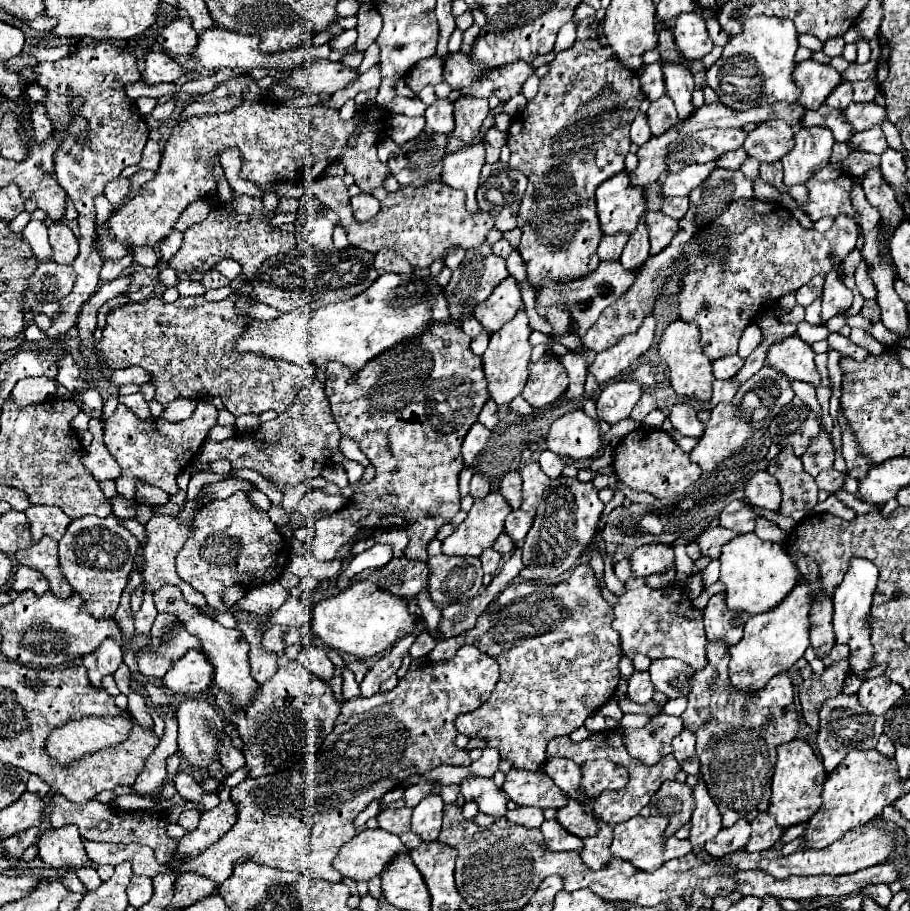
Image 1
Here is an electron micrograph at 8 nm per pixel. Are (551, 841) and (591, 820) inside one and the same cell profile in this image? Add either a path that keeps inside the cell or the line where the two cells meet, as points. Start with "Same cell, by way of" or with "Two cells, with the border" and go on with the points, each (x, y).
Two cells, with the border (556, 820), (567, 831), (569, 831), (570, 834), (576, 835), (577, 837), (580, 837), (583, 840)

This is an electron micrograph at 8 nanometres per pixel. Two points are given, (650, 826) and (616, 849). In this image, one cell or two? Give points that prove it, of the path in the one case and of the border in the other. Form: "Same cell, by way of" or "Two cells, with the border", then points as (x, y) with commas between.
Same cell, by way of (636, 845)

